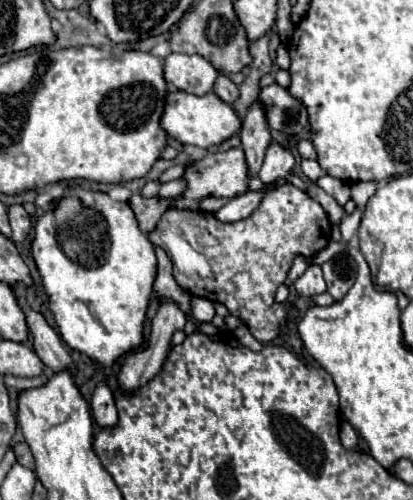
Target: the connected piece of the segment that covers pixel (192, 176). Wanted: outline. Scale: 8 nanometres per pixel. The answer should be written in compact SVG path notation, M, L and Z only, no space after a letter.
M229 148L225 152L207 152L201 160L189 162L185 166L183 178L187 182L187 188L183 190L181 196L173 198L169 208L189 208L189 210L199 210L199 202L207 196L215 198L233 198L237 194L243 194L249 184L247 176L247 164L241 148Z

